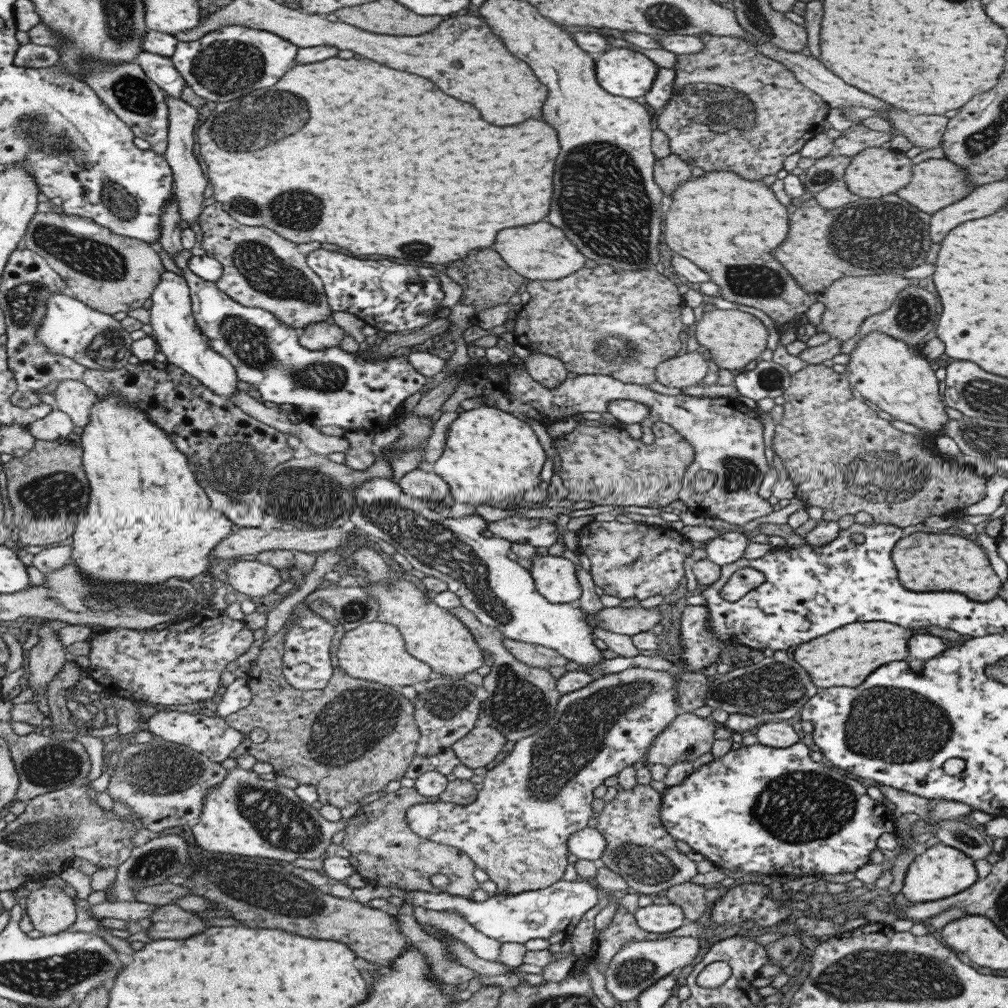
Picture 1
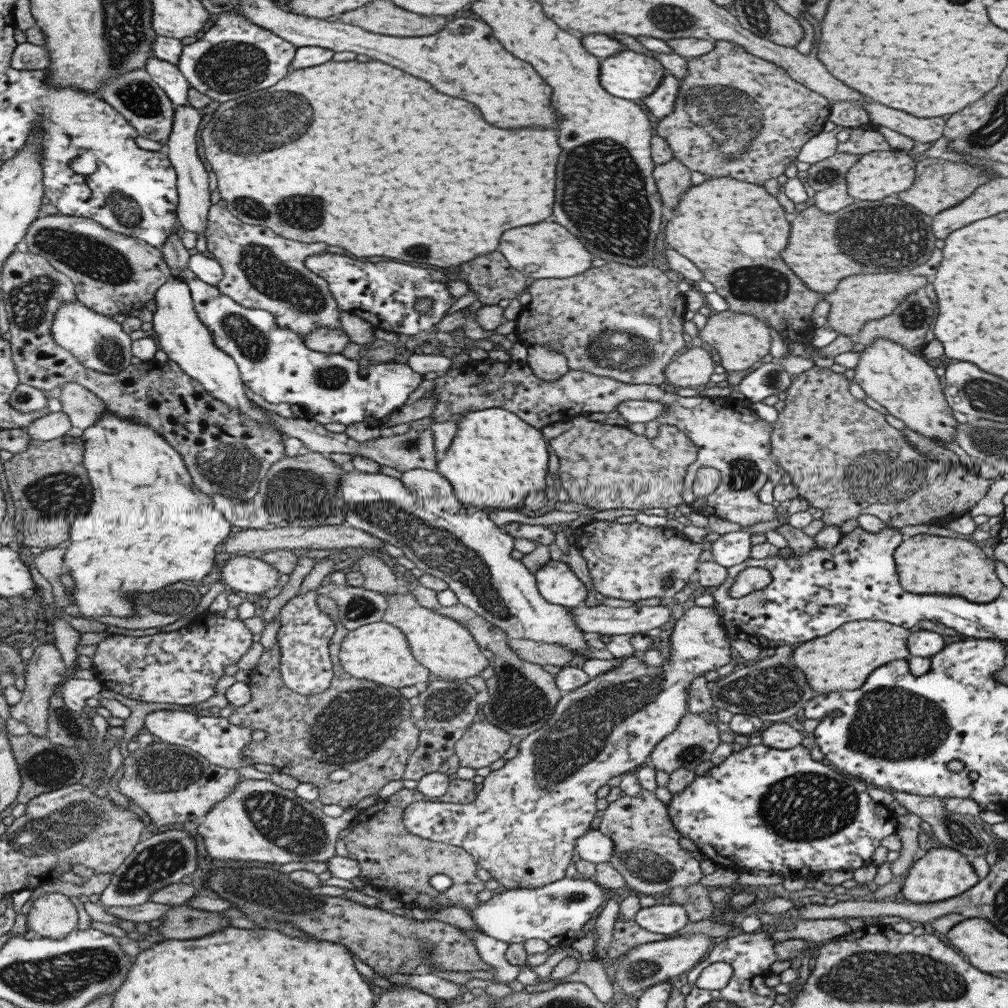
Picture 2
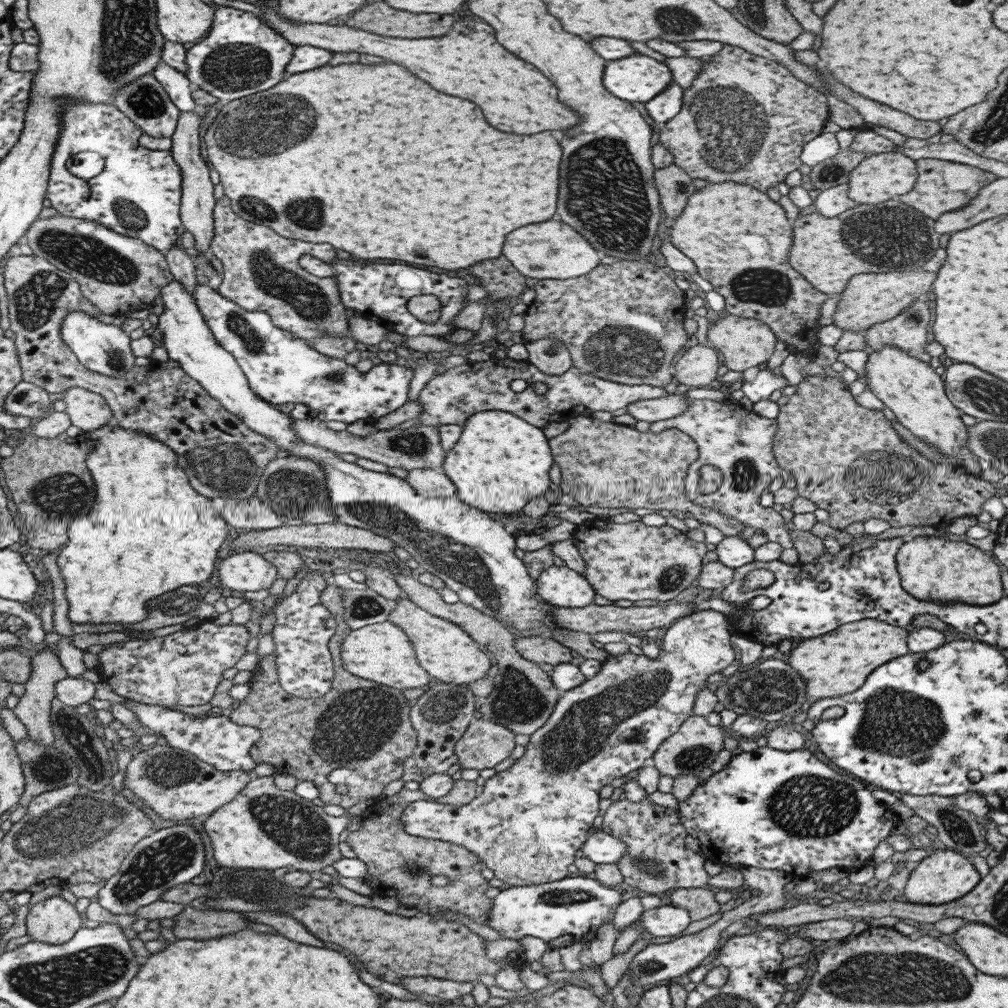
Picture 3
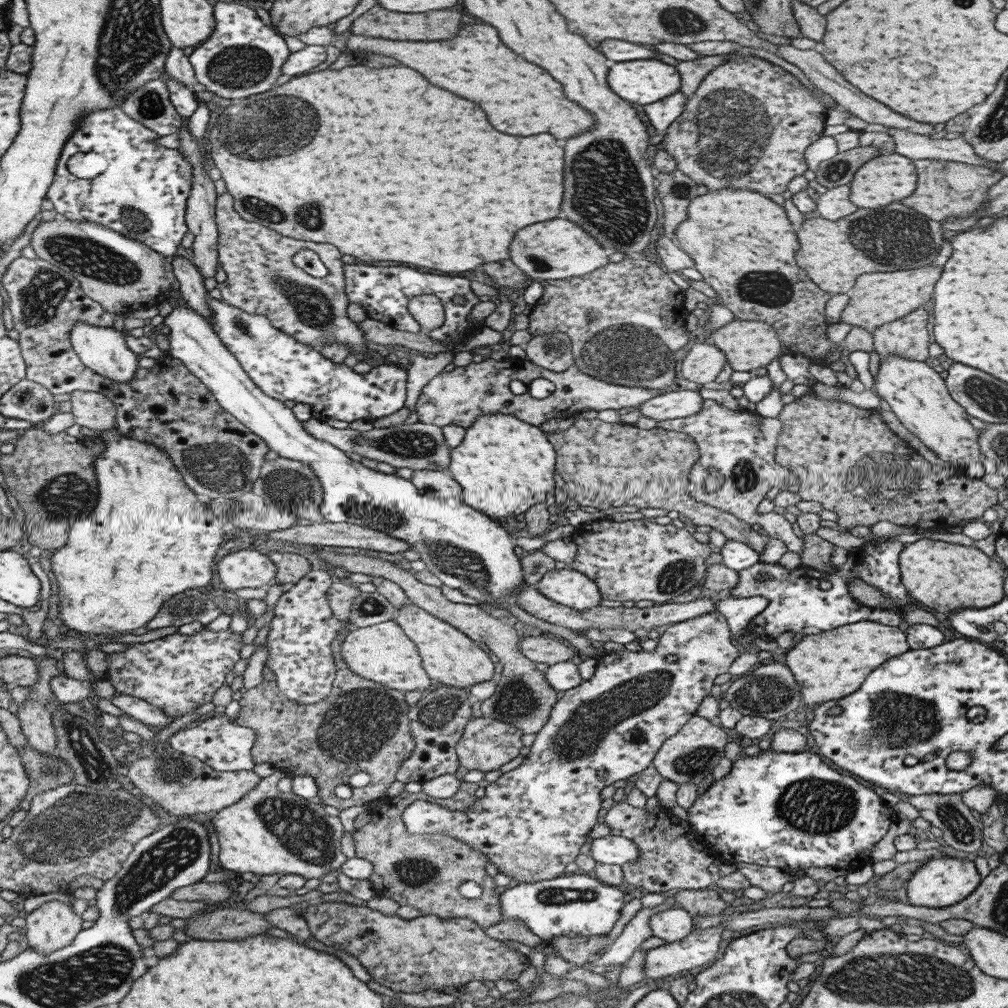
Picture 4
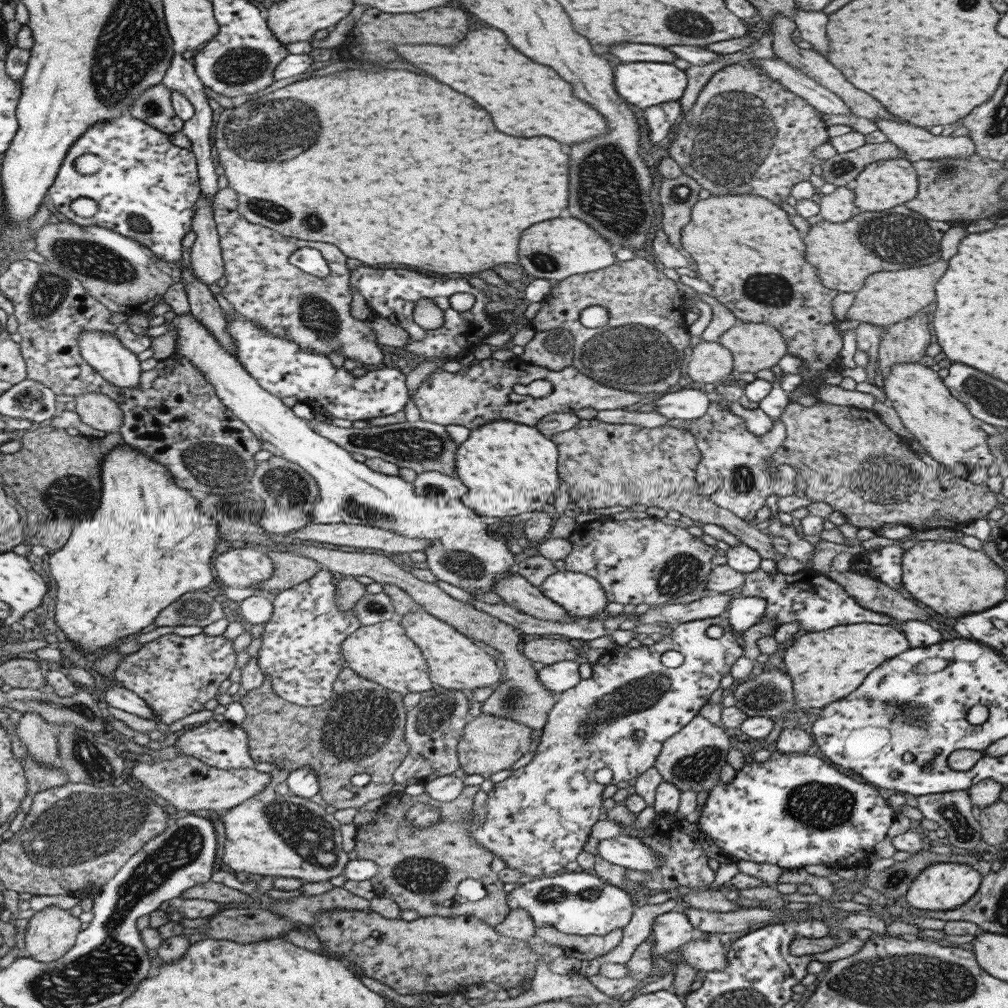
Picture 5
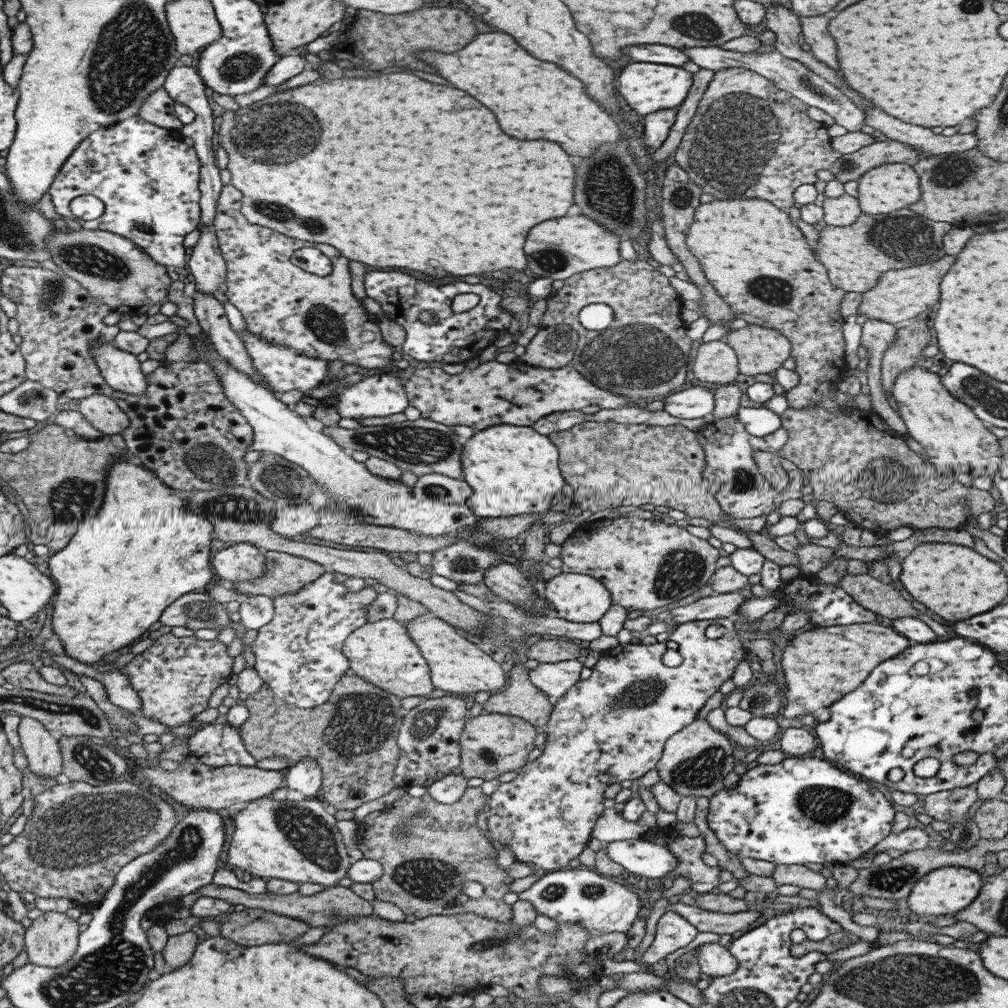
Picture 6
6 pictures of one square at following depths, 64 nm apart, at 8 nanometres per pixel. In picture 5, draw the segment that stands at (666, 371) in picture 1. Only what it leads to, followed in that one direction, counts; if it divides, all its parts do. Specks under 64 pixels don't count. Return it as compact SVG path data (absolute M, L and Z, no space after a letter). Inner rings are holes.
M701 342L693 346L690 357L685 364L685 374L708 388L713 382L728 381L735 375L731 353L717 342Z

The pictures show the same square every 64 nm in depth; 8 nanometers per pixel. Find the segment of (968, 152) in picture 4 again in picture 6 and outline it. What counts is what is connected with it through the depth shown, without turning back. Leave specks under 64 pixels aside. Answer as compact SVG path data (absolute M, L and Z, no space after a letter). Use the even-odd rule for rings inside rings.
M877 107L868 108L864 113L864 124L881 131L887 140L895 140L912 146L920 152L920 158L936 154L953 154L965 152L976 146L973 133L950 136L934 134L930 129L903 123Z

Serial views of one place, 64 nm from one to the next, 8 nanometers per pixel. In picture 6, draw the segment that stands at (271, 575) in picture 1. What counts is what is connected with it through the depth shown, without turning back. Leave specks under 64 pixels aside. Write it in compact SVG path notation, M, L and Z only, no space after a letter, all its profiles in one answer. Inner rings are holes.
M247 542L218 550L211 558L211 569L220 583L243 582L264 575L264 556L256 546Z

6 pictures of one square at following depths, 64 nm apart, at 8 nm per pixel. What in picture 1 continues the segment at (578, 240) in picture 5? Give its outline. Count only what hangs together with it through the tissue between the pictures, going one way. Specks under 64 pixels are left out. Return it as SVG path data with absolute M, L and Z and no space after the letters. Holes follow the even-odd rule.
M535 222L529 226L505 228L495 234L495 242L491 246L502 261L513 270L526 278L527 281L557 280L569 276L572 272L583 268L585 257L565 238L564 232L547 222Z

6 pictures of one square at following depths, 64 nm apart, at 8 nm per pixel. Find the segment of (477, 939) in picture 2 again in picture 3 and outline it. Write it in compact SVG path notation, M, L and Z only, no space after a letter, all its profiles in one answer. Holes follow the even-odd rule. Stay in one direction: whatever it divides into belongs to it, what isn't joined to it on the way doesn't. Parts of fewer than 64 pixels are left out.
M482 938L485 942L485 954L489 960L501 960L503 961L503 968L499 969L495 974L495 984L503 990L509 990L510 992L519 990L525 987L519 980L518 969L511 965L505 965L504 959L507 953L513 952L513 950L523 951L523 947L519 945L517 940L498 939L489 940Z

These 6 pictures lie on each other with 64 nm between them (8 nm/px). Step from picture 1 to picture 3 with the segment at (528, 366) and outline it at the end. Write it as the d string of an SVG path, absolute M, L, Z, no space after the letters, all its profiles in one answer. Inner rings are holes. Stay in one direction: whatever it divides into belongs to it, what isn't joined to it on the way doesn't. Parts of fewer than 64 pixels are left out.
M541 339L524 344L527 361L545 375L560 376L572 367L565 345L557 339Z

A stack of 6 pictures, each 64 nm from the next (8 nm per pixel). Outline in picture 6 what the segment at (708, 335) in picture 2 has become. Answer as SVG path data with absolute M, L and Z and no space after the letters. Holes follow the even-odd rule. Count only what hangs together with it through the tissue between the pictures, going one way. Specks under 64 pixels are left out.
M762 326L737 327L721 340L735 351L741 381L757 374L775 372L791 356L791 345L784 336Z

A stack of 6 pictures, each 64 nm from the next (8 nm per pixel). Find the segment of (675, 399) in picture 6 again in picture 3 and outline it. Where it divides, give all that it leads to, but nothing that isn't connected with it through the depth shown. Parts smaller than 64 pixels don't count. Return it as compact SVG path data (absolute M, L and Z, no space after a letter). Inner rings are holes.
M667 394L667 397L639 400L624 406L625 414L641 422L655 422L679 416L687 410L689 398L686 394Z

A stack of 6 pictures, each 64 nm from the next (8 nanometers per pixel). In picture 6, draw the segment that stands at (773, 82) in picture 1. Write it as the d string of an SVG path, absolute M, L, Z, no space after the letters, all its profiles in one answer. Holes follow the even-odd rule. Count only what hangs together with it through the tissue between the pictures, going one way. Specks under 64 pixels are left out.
M729 67L718 70L713 73L711 80L707 83L699 102L697 103L696 113L691 117L691 122L685 127L685 132L682 134L681 140L677 148L673 151L674 162L681 167L688 176L690 181L693 181L697 186L701 187L702 192L711 194L713 199L746 199L746 198L760 198L771 202L777 208L786 210L793 204L791 194L793 190L800 184L813 184L819 180L815 177L817 170L828 170L828 166L833 164L837 157L841 154L835 152L830 147L830 137L826 133L826 126L813 122L807 117L807 105L795 98L787 91L782 91L777 88L771 81L768 81L763 75L757 74L749 69L742 69L739 67Z

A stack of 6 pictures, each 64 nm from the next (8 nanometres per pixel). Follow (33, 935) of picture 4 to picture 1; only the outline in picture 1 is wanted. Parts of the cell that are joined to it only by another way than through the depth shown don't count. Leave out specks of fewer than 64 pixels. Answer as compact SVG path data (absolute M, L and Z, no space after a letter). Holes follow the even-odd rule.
M56 886L31 890L25 897L25 914L43 935L65 931L75 920L75 904Z

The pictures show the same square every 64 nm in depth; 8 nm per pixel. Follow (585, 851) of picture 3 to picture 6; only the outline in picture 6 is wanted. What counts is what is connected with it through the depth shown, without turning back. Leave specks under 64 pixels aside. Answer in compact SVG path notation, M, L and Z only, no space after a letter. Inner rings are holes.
M617 840L602 844L605 854L633 878L659 879L675 868L675 855L649 840Z

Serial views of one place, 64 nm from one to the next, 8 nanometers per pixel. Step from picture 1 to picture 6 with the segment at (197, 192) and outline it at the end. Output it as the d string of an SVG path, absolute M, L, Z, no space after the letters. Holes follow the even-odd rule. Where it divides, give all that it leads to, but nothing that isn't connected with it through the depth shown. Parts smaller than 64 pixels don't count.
M199 222L197 229L200 235L187 256L187 266L193 276L195 290L211 295L225 280L226 266L212 225L201 226Z

